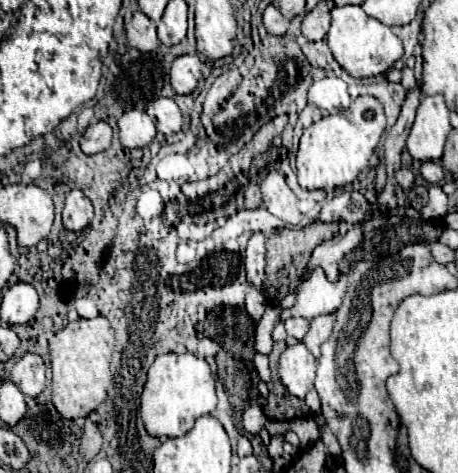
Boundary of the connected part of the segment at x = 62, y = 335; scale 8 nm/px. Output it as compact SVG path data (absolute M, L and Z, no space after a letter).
M97 316L93 320L79 318L67 324L49 340L49 360L53 370L51 400L63 418L85 418L107 400L107 388L111 382L109 364L113 354L113 340L113 328L105 316Z

